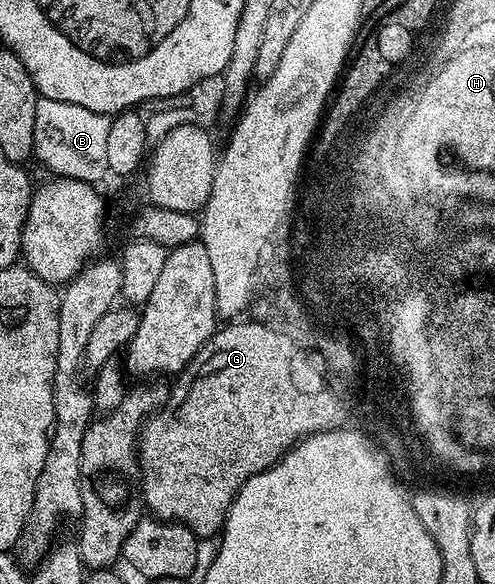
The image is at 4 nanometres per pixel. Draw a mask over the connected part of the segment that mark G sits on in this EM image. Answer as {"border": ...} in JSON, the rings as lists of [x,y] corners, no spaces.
{"border":[[[245,319],[241,325],[228,323],[225,327],[217,328],[210,340],[199,349],[194,359],[175,378],[176,386],[171,386],[168,401],[161,405],[151,417],[145,420],[138,433],[138,460],[140,462],[139,492],[142,494],[143,504],[151,516],[162,521],[177,521],[184,525],[197,538],[216,537],[224,528],[224,520],[236,493],[251,477],[266,471],[271,465],[276,465],[282,457],[282,450],[287,446],[290,449],[296,444],[299,433],[312,429],[312,421],[308,421],[308,413],[312,413],[312,405],[320,409],[320,401],[324,401],[324,393],[320,393],[320,356],[315,348],[305,347],[290,335],[272,329],[251,319]]]}

